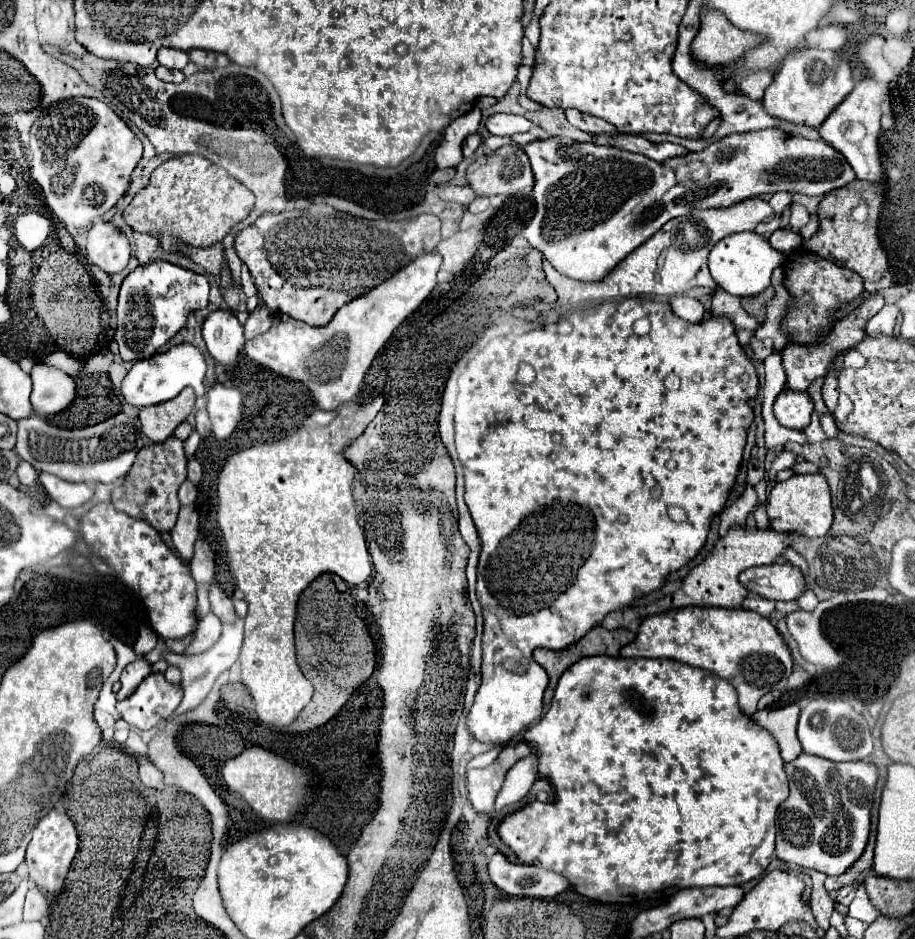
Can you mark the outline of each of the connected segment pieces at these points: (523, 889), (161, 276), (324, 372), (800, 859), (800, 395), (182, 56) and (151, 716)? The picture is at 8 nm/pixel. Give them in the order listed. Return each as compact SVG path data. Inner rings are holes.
M501 852L493 854L489 860L489 876L497 888L511 896L529 896L529 898L555 898L567 890L567 880L543 866L513 864Z
M151 262L149 266L135 268L121 284L119 292L119 306L117 306L117 332L115 342L119 344L119 354L127 362L137 362L143 358L149 358L159 352L161 346L165 346L185 324L187 316L197 308L207 308L209 304L209 282L205 276L183 270L179 266L173 266L169 262Z
M437 252L419 256L419 260L401 268L395 276L391 276L391 280L385 280L379 288L367 292L367 296L339 308L333 320L321 328L311 328L289 316L277 314L273 318L273 326L265 334L247 340L245 354L253 362L271 368L285 378L303 382L318 409L335 410L363 388L365 374L381 360L387 342L399 324L403 324L403 316L407 320L407 316L411 316L411 312L415 312L415 308L419 308L419 304L431 294L437 284L441 260L443 258Z
M801 754L797 760L793 760L791 764L785 764L785 772L787 772L787 778L789 778L789 788L791 788L791 794L789 798L779 806L777 810L777 858L783 860L783 862L789 862L789 864L797 864L797 866L803 866L803 868L813 868L813 870L819 870L827 876L841 876L845 874L859 858L861 854L865 852L865 846L867 846L867 840L869 840L869 828L871 828L871 806L873 806L873 794L875 794L875 784L879 780L879 772L877 772L877 766L869 764L869 762L831 762L831 760L825 760L825 758L819 758L819 756L813 756L813 754Z
M783 390L775 400L775 416L777 420L793 430L803 430L811 422L813 400L807 392L797 390Z
M159 48L159 52L157 52L157 62L159 62L161 66L167 66L167 68L183 70L183 68L189 64L189 54L183 52L183 50Z
M149 674L129 698L125 698L123 702L117 702L117 712L131 726L135 726L139 730L149 730L149 728L161 724L163 720L167 720L175 712L179 702L181 702L181 688L179 686L169 684L163 674Z

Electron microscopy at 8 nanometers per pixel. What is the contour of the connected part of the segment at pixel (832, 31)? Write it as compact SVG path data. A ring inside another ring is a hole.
M835 24L805 34L805 46L819 48L819 50L839 50L845 44L845 40L847 40L847 30Z

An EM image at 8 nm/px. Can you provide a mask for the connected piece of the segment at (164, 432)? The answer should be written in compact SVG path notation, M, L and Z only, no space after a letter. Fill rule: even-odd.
M183 388L175 400L167 404L159 404L159 408L143 408L139 410L141 432L155 444L165 442L173 430L189 416L195 404L195 392L191 388Z

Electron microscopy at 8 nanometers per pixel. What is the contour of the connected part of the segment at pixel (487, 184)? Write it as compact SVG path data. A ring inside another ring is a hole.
M511 144L477 158L467 168L467 182L477 196L511 196L533 186L533 172L523 148Z

